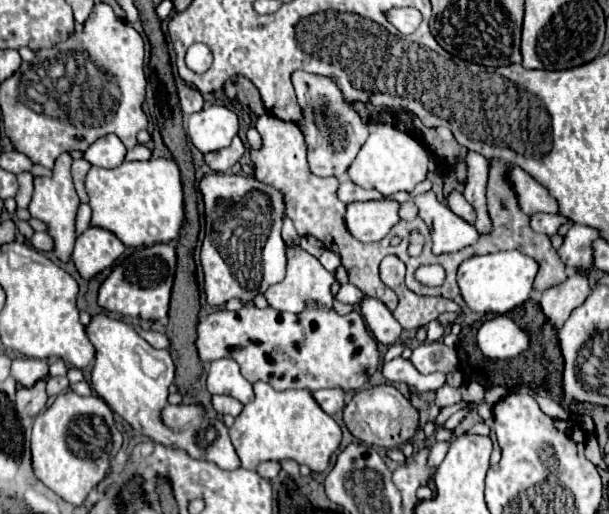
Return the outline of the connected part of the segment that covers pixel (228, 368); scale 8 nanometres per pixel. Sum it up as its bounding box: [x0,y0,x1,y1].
[206,358,254,404]

